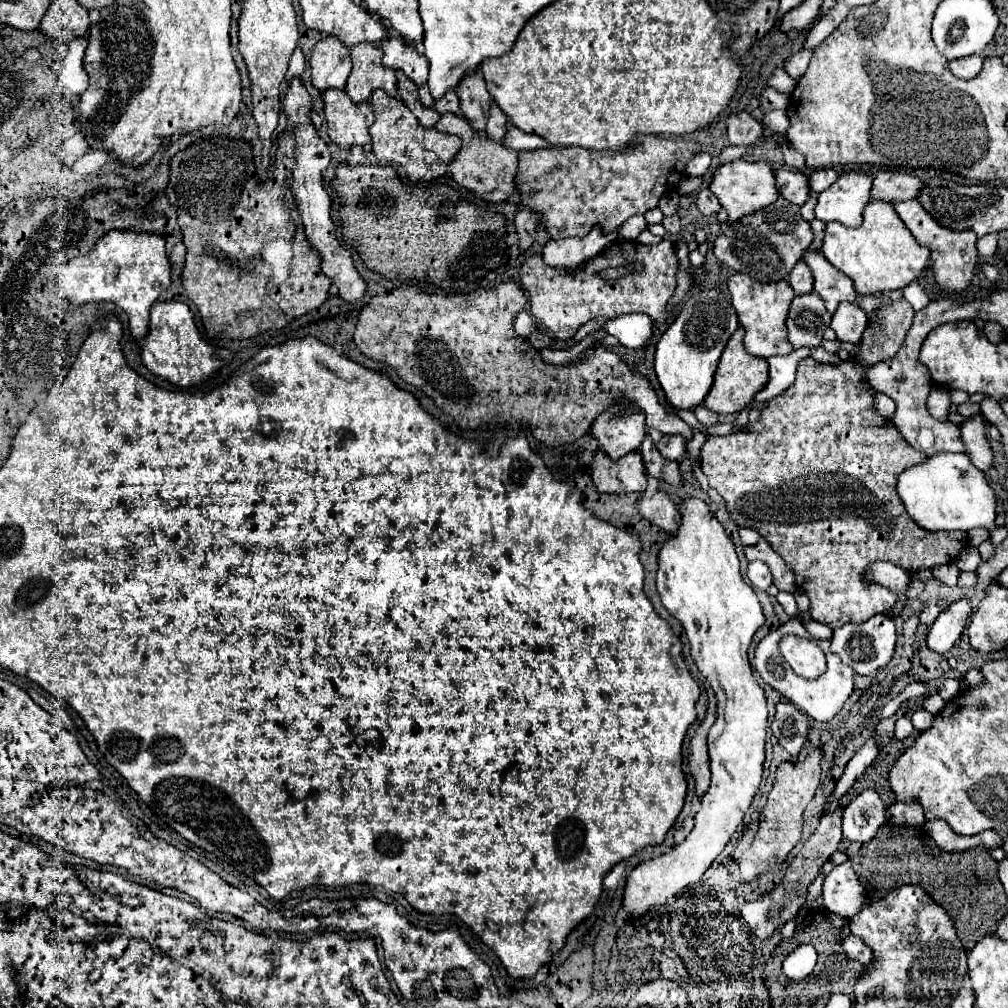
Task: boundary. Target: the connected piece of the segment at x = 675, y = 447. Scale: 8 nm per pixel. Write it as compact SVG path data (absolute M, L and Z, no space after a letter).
M663 436L659 442L655 442L655 448L661 452L661 456L669 460L679 460L685 454L685 438L683 436Z

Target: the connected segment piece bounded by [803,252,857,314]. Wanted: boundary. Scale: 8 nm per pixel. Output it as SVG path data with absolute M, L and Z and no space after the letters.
M807 252L803 256L803 260L807 262L807 266L813 272L815 292L823 298L825 308L831 314L837 310L837 306L841 302L855 302L857 292L853 288L853 280L849 280L847 276L837 272L837 268L833 268L823 258L823 254L819 254L819 252Z

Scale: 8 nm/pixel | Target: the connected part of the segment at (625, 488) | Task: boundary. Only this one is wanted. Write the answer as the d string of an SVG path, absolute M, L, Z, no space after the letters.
M597 452L591 468L591 480L599 494L641 494L647 488L643 460L637 452L629 452L619 460L611 460L605 452Z

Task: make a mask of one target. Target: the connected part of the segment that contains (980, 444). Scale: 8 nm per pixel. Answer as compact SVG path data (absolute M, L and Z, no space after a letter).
M975 414L961 424L961 438L967 446L967 456L971 456L971 462L981 472L987 472L991 468L993 452L985 436L985 420L981 414Z

